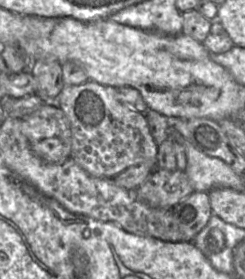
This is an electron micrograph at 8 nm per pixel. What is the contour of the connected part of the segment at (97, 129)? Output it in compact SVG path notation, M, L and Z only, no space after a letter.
M87 80L80 85L65 85L55 101L70 123L72 135L70 158L86 173L95 178L113 178L128 167L141 163L156 164L158 146L149 131L145 114L135 111L119 101L115 89Z

